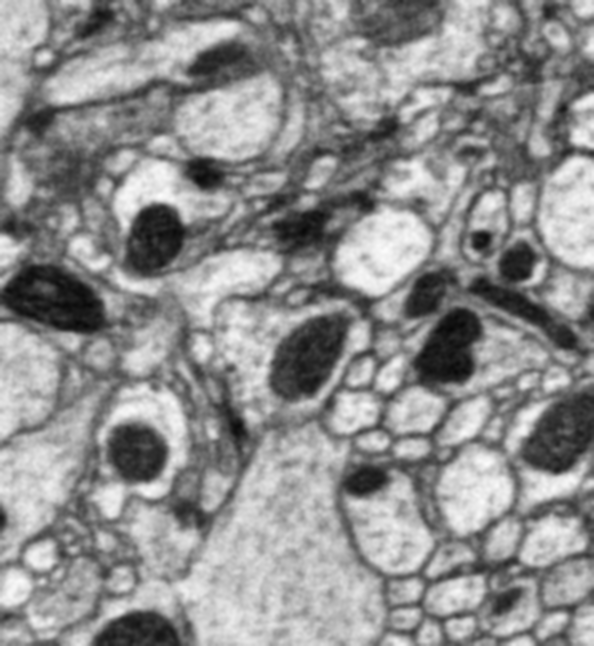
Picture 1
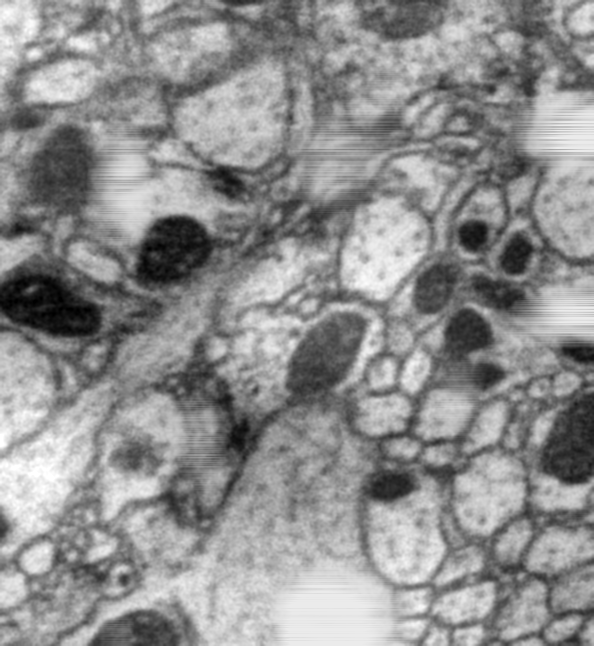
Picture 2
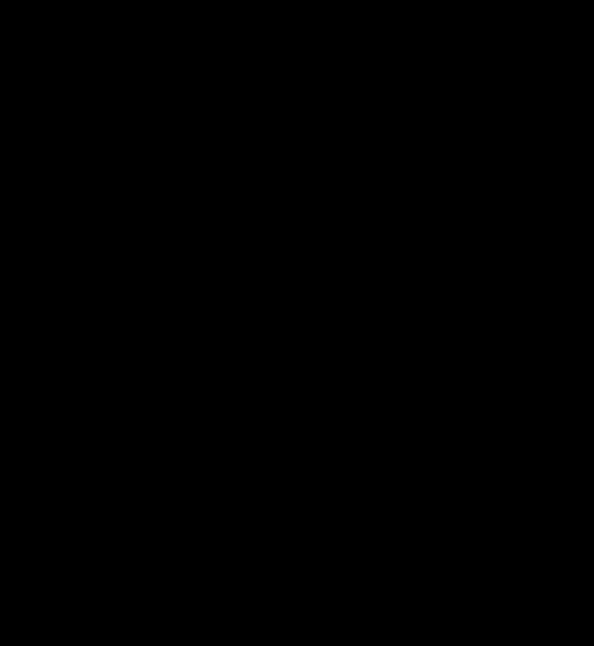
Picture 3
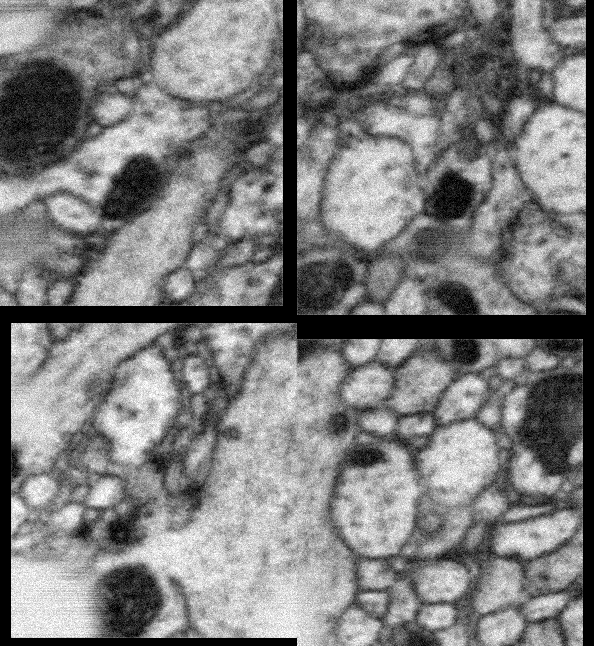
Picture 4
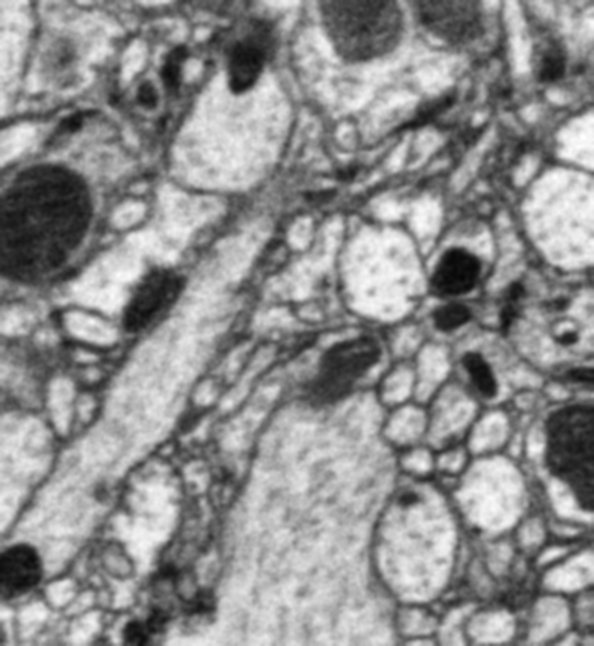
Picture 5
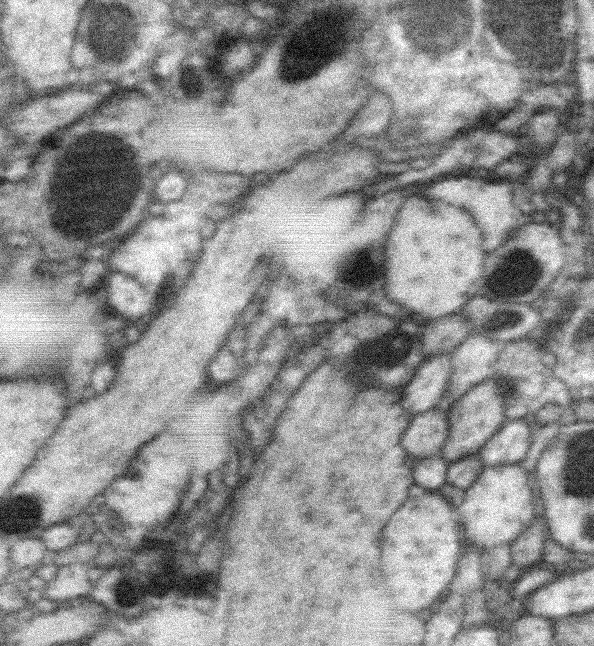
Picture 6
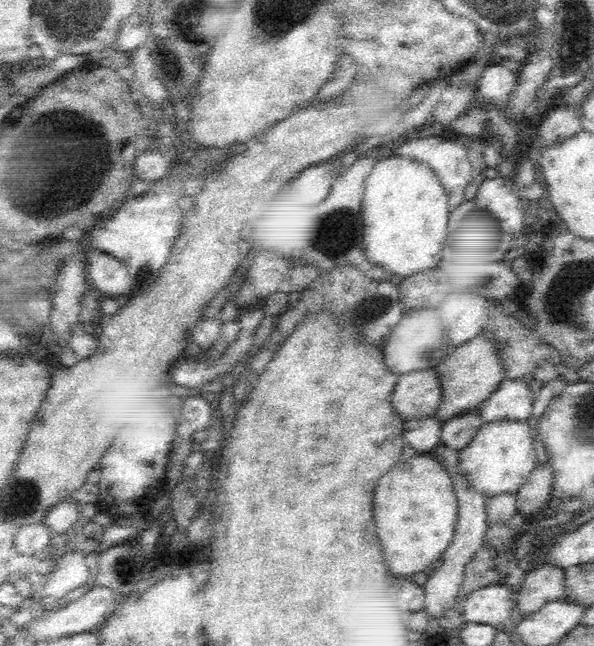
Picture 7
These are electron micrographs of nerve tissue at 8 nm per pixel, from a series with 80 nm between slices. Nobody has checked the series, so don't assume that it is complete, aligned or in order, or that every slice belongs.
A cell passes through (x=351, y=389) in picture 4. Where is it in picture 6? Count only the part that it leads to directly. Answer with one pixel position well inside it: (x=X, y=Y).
(x=426, y=434)

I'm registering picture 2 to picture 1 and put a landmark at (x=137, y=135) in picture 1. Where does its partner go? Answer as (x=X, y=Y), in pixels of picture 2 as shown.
(x=137, y=140)

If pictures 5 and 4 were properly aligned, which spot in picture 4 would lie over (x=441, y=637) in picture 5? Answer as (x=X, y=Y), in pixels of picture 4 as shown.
(x=396, y=591)

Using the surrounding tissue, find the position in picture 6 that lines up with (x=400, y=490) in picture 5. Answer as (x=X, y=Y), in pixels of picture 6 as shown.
(x=406, y=500)

